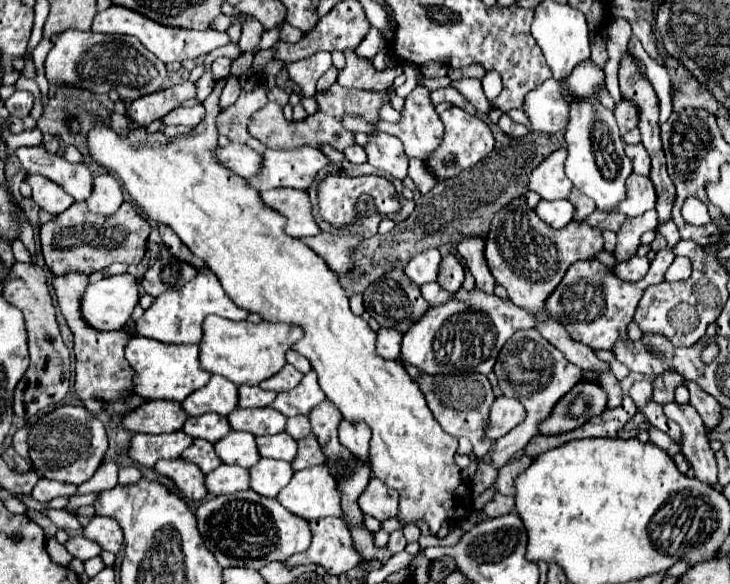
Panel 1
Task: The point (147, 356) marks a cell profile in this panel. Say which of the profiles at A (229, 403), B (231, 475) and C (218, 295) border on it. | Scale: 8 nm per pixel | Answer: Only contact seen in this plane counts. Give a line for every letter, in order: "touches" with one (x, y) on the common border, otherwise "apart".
A: touches (197, 389)
B: apart
C: touches (163, 341)

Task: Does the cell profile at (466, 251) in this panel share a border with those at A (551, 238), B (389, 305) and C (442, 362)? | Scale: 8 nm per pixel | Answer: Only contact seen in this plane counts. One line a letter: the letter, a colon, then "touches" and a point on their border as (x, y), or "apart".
A: touches (487, 261)
B: apart
C: touches (484, 291)

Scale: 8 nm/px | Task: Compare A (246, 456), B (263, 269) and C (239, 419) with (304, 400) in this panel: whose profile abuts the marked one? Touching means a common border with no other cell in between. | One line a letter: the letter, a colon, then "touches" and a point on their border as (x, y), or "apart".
A: apart
B: touches (318, 383)
C: touches (278, 411)

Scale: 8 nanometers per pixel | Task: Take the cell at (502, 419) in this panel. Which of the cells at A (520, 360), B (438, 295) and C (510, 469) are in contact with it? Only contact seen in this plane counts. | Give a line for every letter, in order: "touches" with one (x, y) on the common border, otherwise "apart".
A: touches (519, 423)
B: apart
C: apart

